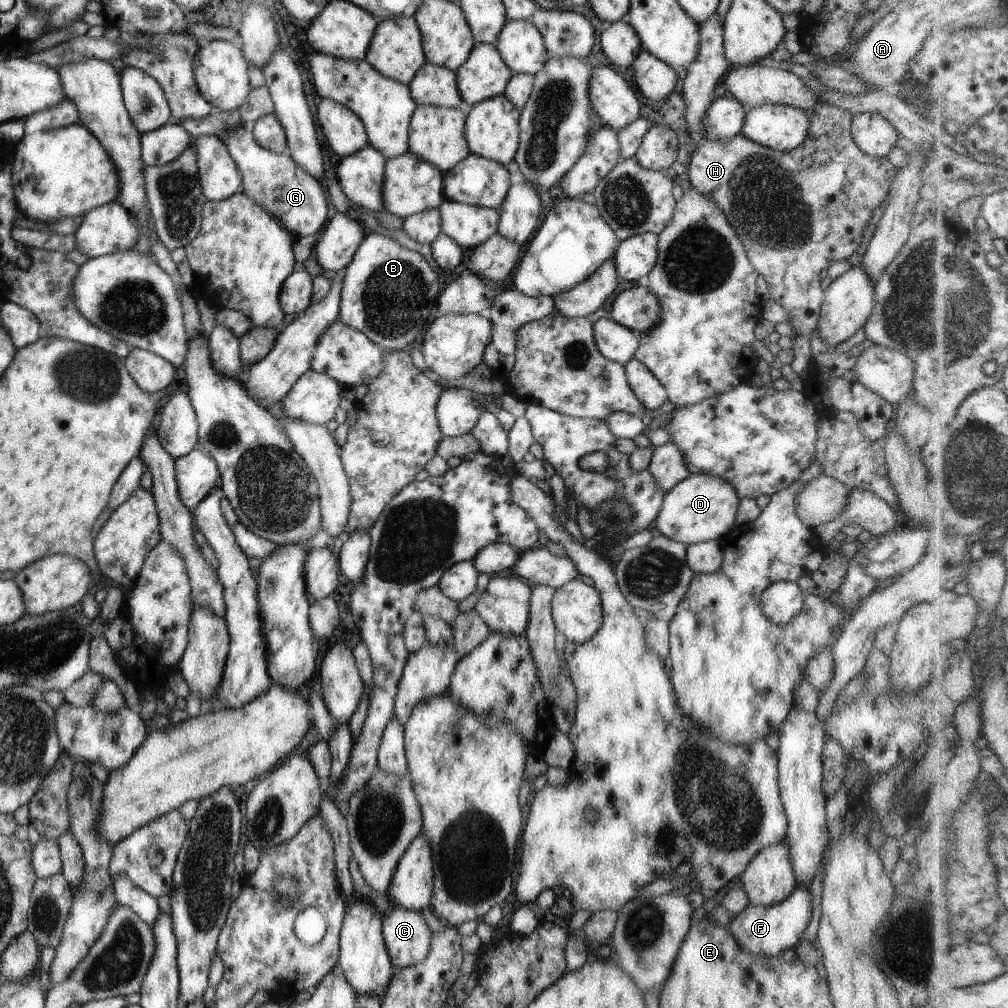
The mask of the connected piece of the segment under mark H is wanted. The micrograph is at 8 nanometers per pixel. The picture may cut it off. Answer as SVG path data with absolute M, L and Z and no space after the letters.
M821 102L813 103L805 112L810 120L807 136L804 141L801 141L801 144L798 144L795 148L789 149L787 152L774 151L772 148L761 146L760 144L754 143L752 140L746 139L741 134L734 136L732 139L728 139L728 141L724 143L719 143L716 140L702 140L692 153L689 167L686 171L692 188L699 194L705 195L711 199L717 205L717 208L725 215L729 226L741 241L754 271L767 283L769 298L781 306L781 308L784 308L785 312L790 314L786 321L791 325L791 328L796 334L791 339L791 350L793 351L794 357L790 362L790 367L797 375L807 369L810 362L809 360L811 360L809 339L813 329L816 328L817 317L824 293L820 284L820 272L823 268L827 269L827 267L835 261L849 258L851 253L858 248L859 243L862 241L861 232L863 232L864 227L869 221L871 212L873 212L873 209L890 191L892 178L897 172L897 168L887 161L887 157L872 157L857 148L850 133L850 122L852 119L852 114L850 112Z

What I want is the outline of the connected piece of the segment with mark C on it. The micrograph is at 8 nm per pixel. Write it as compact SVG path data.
M391 905L382 916L382 935L394 970L400 970L427 956L432 932L420 911Z

